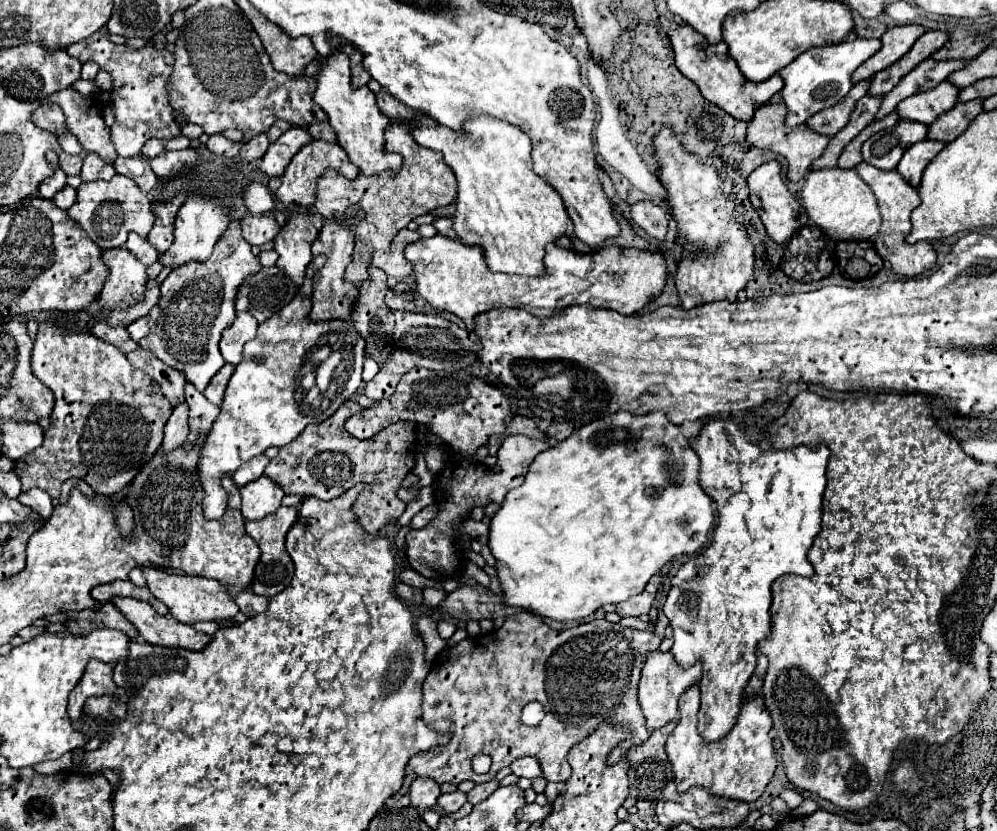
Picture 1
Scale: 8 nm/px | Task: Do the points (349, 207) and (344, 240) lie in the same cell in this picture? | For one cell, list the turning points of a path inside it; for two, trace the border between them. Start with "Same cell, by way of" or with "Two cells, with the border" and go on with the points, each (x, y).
Two cells, with the border (325, 220), (340, 222), (354, 234), (355, 246), (352, 262), (346, 268), (344, 277), (347, 282), (353, 283), (359, 288)

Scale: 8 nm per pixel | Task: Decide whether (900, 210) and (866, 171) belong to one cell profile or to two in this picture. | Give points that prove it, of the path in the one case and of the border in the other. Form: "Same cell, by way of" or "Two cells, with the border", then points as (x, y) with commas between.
Same cell, by way of (883, 191)

